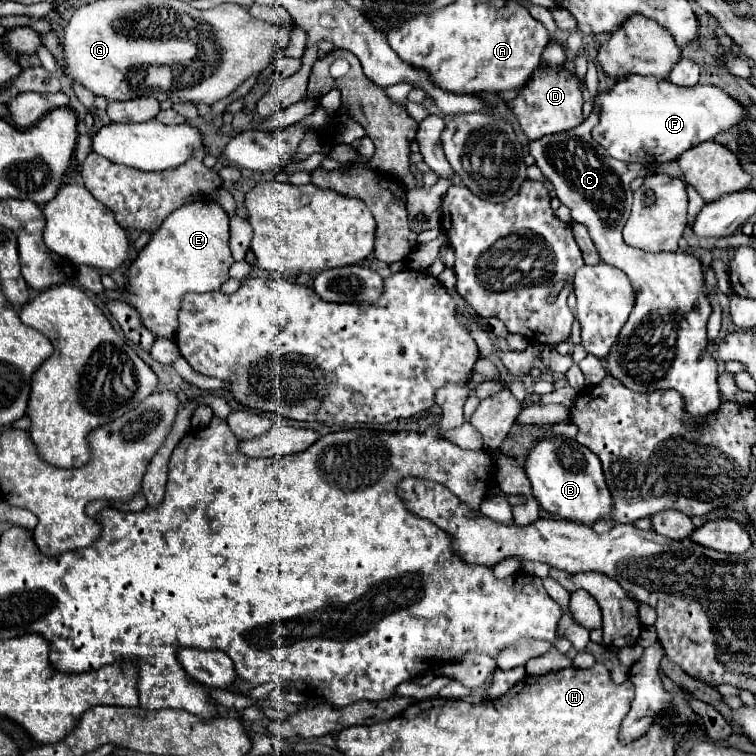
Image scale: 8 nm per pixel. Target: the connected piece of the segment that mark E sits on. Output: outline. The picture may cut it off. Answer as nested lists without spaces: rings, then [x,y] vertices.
[[[193,202],[175,210],[159,230],[151,236],[149,244],[139,252],[135,262],[125,270],[127,276],[127,304],[137,310],[141,326],[149,330],[155,338],[173,338],[177,330],[177,312],[181,306],[181,298],[187,292],[213,292],[219,290],[221,284],[229,280],[229,266],[233,264],[233,256],[229,252],[229,216],[217,202]]]

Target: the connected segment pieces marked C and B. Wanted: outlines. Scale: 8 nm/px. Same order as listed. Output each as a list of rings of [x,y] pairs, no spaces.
[[[595,110],[591,116],[581,122],[577,128],[551,134],[545,138],[539,138],[529,144],[529,154],[535,158],[539,170],[551,180],[555,186],[557,198],[571,210],[571,220],[577,224],[587,226],[589,236],[601,256],[603,262],[621,268],[621,272],[627,274],[633,294],[635,294],[635,306],[621,328],[621,334],[617,336],[617,342],[613,344],[613,350],[607,354],[607,372],[609,376],[617,378],[623,386],[627,386],[633,392],[655,392],[655,390],[667,390],[673,388],[683,398],[683,424],[687,428],[695,428],[709,422],[709,416],[715,414],[721,406],[721,392],[717,388],[717,362],[707,352],[707,320],[711,314],[711,304],[707,296],[703,294],[703,268],[701,262],[685,252],[661,252],[661,254],[649,254],[645,250],[637,250],[625,244],[623,240],[623,226],[629,218],[629,206],[633,202],[633,192],[629,188],[629,182],[637,176],[653,174],[655,168],[647,168],[641,164],[625,164],[607,154],[603,146],[597,146],[597,142],[591,138],[591,128],[597,122]]]
[[[543,438],[523,460],[523,472],[531,482],[531,494],[543,510],[549,514],[575,520],[581,524],[593,524],[611,514],[611,494],[603,478],[599,458],[577,440],[569,438]]]

